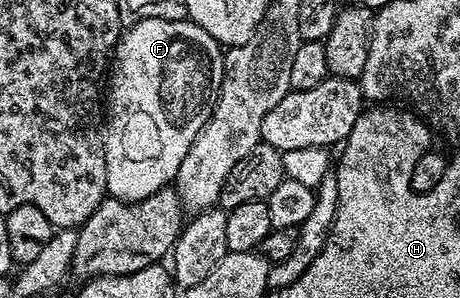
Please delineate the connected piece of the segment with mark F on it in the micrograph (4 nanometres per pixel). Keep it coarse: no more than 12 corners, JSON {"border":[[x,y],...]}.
{"border":[[187,17],[121,34],[106,185],[175,180],[212,116],[222,44]]}

